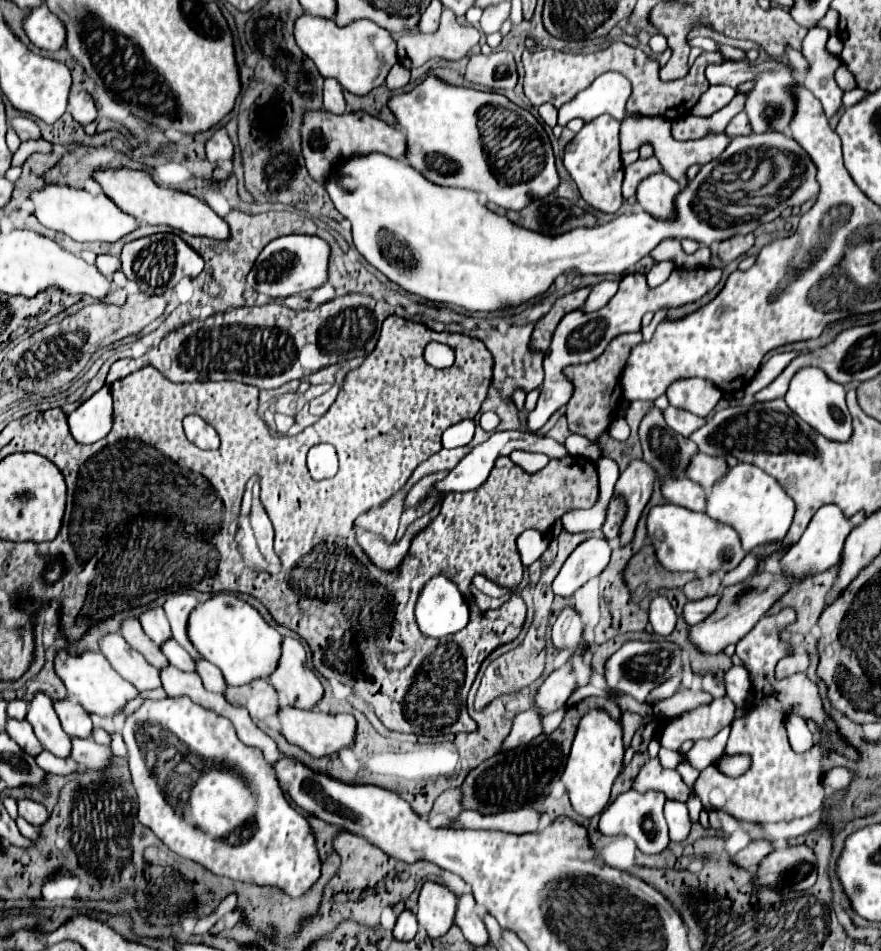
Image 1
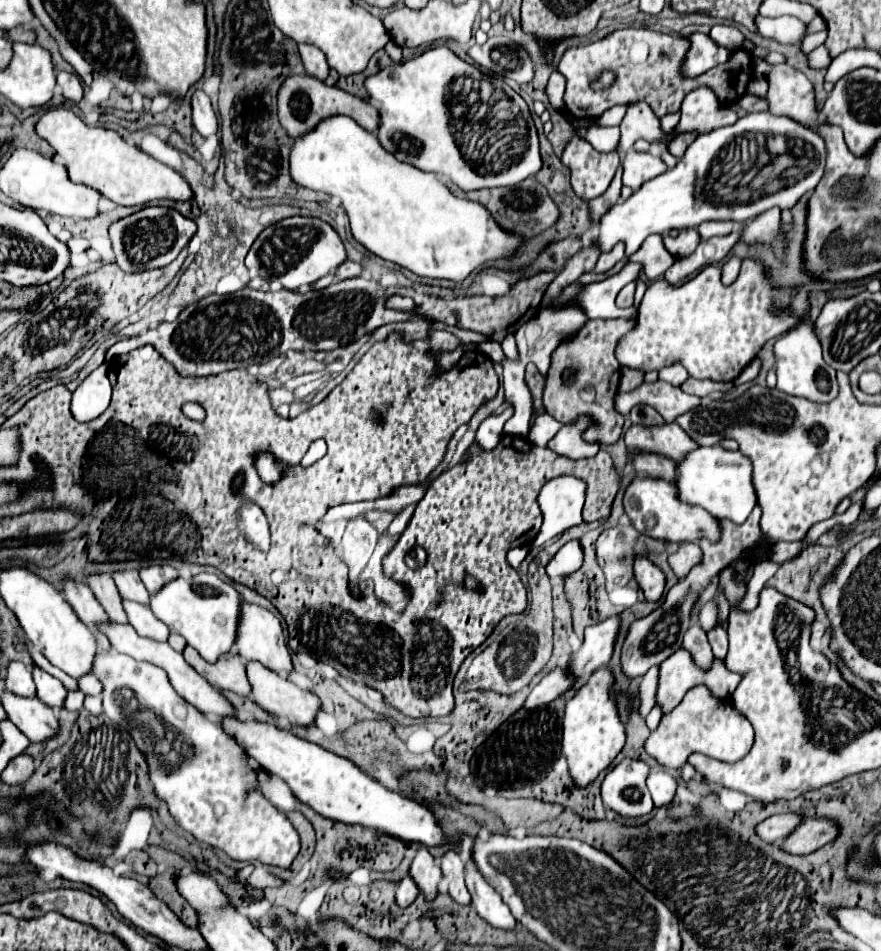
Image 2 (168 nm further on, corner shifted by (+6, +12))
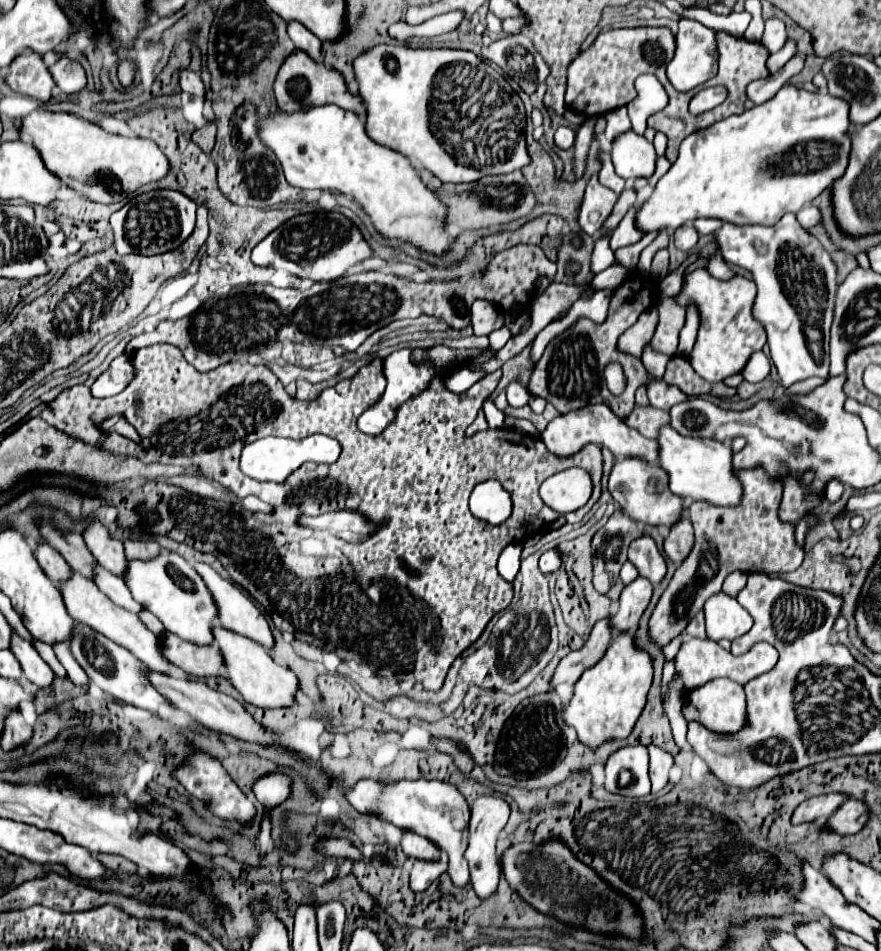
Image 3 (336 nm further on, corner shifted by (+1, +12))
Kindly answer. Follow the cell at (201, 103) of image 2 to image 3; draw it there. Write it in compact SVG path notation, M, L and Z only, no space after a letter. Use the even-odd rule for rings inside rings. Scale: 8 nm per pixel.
M181 68L179 70L179 84L181 84L181 92L185 92L185 94L205 96L205 88L203 88L201 78L189 68Z

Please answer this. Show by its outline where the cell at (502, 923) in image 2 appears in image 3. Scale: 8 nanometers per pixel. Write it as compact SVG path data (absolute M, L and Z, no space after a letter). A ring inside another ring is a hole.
M479 796L471 804L469 848L467 848L465 858L469 860L473 890L481 898L491 896L497 890L497 884L499 884L499 866L497 866L497 858L495 858L495 842L497 842L497 834L505 828L507 820L509 820L509 812L511 812L509 804L503 798L497 798L497 796Z

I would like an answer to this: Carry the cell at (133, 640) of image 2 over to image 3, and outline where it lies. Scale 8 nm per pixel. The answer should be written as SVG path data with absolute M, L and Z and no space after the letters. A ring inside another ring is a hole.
M71 570L71 576L67 580L59 582L59 590L63 594L65 608L73 620L81 620L83 624L89 624L91 628L97 628L97 632L101 632L109 640L125 646L127 650L131 650L143 664L147 664L155 672L169 672L169 662L161 654L159 638L151 630L147 630L145 624L137 616L133 616L129 610L125 610L125 608L117 606L113 600L109 600L89 578Z

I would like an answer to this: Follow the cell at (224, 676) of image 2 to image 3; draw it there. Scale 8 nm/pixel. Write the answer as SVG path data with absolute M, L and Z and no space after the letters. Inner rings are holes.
M165 632L161 636L161 652L173 666L181 668L189 676L219 676L217 672L223 668L221 652L215 644L197 646L173 636L173 632Z

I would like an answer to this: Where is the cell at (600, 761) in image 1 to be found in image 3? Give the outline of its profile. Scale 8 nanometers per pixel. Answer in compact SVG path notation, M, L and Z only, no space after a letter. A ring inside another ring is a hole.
M619 632L605 656L587 668L575 684L575 694L565 710L565 720L577 730L577 736L589 748L601 746L609 738L627 738L647 702L653 680L649 652L635 644L635 632Z

